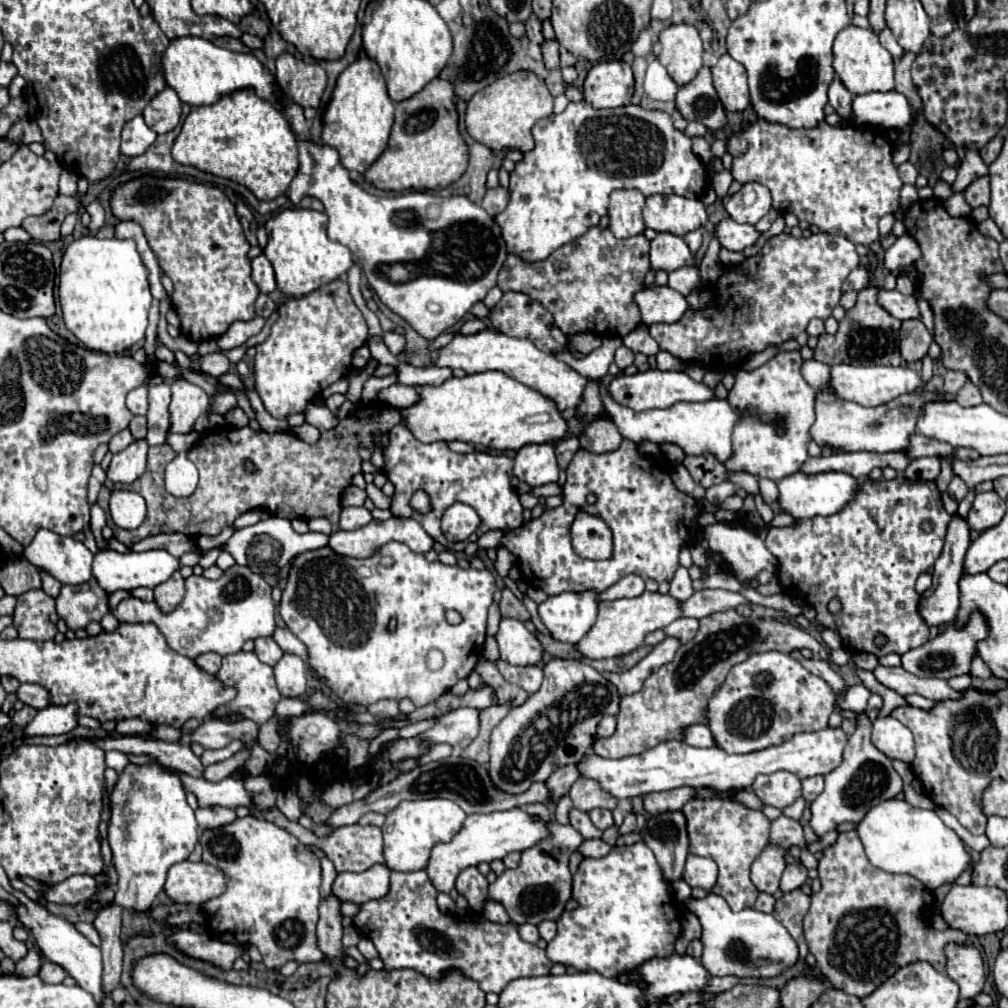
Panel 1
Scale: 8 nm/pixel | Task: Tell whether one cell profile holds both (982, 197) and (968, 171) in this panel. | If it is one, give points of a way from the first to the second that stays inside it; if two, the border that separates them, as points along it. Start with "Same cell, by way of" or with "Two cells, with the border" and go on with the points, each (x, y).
Two cells, with the border (962, 195), (963, 192), (966, 190), (966, 187), (968, 187), (970, 183), (973, 183), (976, 179), (979, 179), (980, 177), (989, 176)

